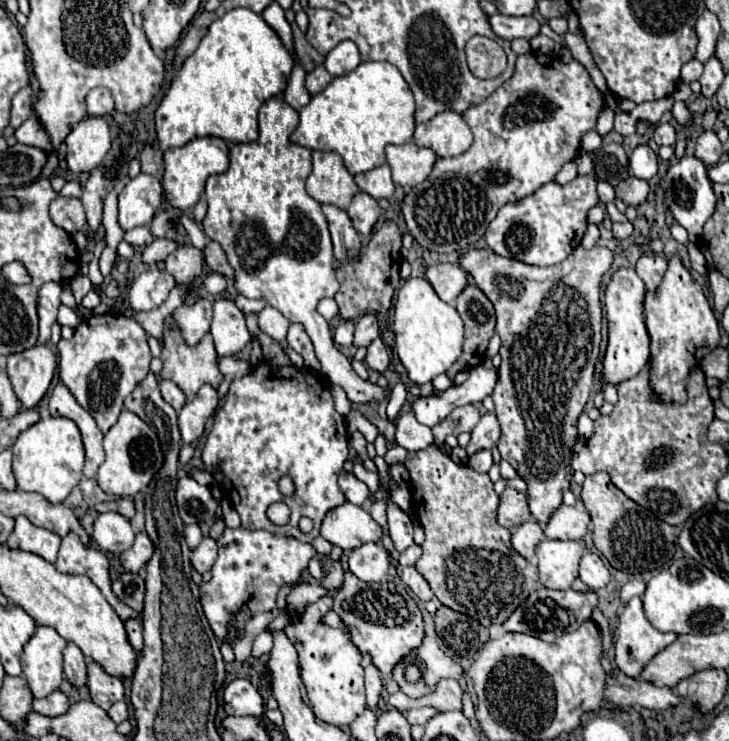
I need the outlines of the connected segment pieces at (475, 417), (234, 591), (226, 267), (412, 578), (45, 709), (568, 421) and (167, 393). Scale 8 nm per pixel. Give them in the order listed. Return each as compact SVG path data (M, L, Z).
M466 404L466 406L458 406L454 408L440 424L436 424L432 428L434 434L434 444L442 446L446 434L462 434L462 432L472 432L472 428L478 424L480 420L480 412L474 404Z
M226 528L216 540L218 558L212 568L210 582L200 582L200 602L214 636L220 642L228 640L228 632L236 630L230 638L232 644L244 638L246 622L260 614L270 612L276 606L278 592L284 584L300 584L300 574L308 570L310 560L318 554L308 542L300 542L294 536L276 536L268 530Z
M208 242L206 248L204 248L204 260L208 264L208 268L212 272L218 272L222 276L226 276L228 280L232 280L232 268L224 256L224 250L220 248L220 244L216 242Z
M398 566L398 576L402 578L402 582L420 598L420 600L430 600L432 598L432 592L428 590L428 582L416 572L414 566L408 566L408 568L402 568Z
M56 690L56 692L52 692L52 694L46 696L46 698L34 700L32 706L34 706L34 712L38 712L38 714L42 714L42 716L54 718L54 716L66 714L68 708L70 708L70 702L68 702L66 694L62 694L60 690Z
M578 246L564 262L548 268L530 266L514 258L498 256L488 248L474 248L460 258L460 266L472 274L476 286L490 298L496 308L496 332L502 338L500 380L492 394L496 416L502 426L502 434L496 446L502 460L508 460L516 474L526 482L530 512L540 526L546 526L550 516L562 504L562 494L568 490L572 480L570 462L572 448L576 444L576 420L590 398L594 386L594 368L602 344L600 284L612 262L614 254L604 246L594 246L592 250Z
M162 380L162 382L160 382L160 392L162 392L162 398L164 398L168 404L172 404L172 408L174 408L176 412L180 412L182 406L186 404L184 392L182 392L176 384L172 384L170 380Z

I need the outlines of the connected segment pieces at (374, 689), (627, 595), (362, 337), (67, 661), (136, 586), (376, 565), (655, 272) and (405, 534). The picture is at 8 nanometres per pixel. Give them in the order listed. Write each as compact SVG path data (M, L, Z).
M374 664L366 666L364 668L364 682L366 682L366 702L368 702L368 708L374 710L376 714L380 712L378 710L378 698L380 698L380 692L382 692L382 676L378 672L378 668Z
M636 580L624 584L620 588L620 602L622 606L626 605L632 596L642 596L644 594L644 588L646 588L646 584L644 582L636 582Z
M364 314L356 320L356 332L354 332L354 346L368 346L376 336L380 336L378 330L378 318L376 314Z
M68 642L64 648L64 674L76 688L86 684L86 660L82 650L72 642Z
M138 572L120 574L112 582L112 590L126 604L132 604L132 608L142 610L142 606L144 606L144 578Z
M374 542L354 548L348 556L348 568L364 582L382 582L390 566L388 552Z
M642 254L638 264L636 264L636 272L644 280L646 290L650 290L650 292L658 290L666 268L668 268L666 258L658 256L658 254Z
M388 502L388 526L390 526L390 538L398 552L404 552L408 546L412 546L412 520L404 510L400 510L396 504Z

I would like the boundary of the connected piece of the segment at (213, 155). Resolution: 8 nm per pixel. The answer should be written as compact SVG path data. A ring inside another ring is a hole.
M212 136L194 138L180 148L168 148L164 154L166 166L164 166L164 178L162 178L164 200L178 210L192 208L198 202L200 194L204 192L206 178L212 174L222 174L228 170L228 150L230 148L224 140L212 138Z

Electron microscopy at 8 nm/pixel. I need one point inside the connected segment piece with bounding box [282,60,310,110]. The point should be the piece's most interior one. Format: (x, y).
(296, 95)

